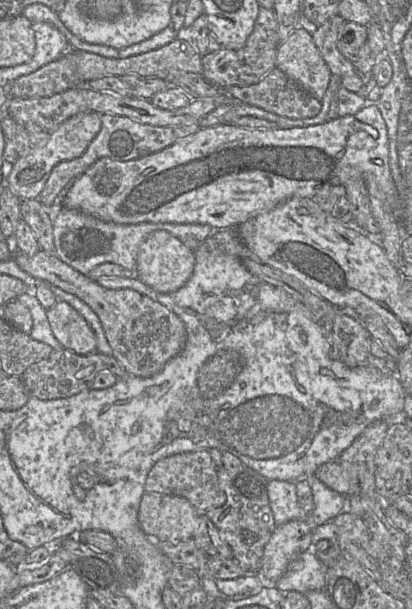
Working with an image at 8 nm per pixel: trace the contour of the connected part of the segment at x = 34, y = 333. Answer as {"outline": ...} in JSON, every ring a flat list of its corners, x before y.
{"outline":[[32,291,19,295,17,300,27,306,31,312,33,325,29,336,34,340,50,345,54,350,63,350,64,347,55,338,50,328,47,309,40,304]]}

